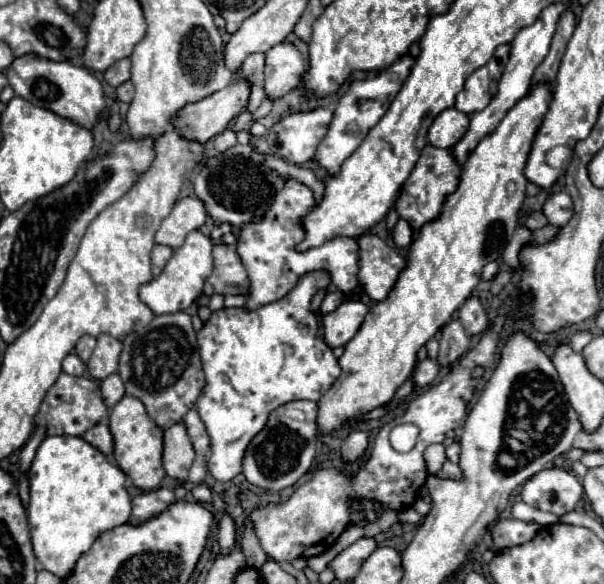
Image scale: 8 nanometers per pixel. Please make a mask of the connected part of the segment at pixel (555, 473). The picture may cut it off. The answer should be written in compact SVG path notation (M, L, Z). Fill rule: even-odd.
M547 468L531 476L523 490L521 498L525 504L553 512L557 516L571 512L583 496L583 486L579 480L563 468Z

